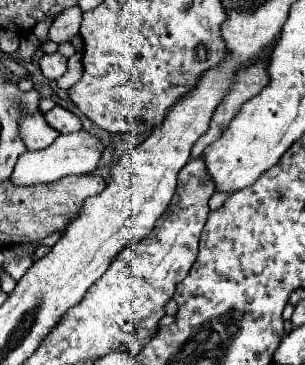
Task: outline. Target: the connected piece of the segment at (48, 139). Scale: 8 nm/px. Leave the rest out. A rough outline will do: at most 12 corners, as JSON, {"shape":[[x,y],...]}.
{"shape":[[41,113],[23,117],[19,131],[29,151],[47,149],[59,133]]}

